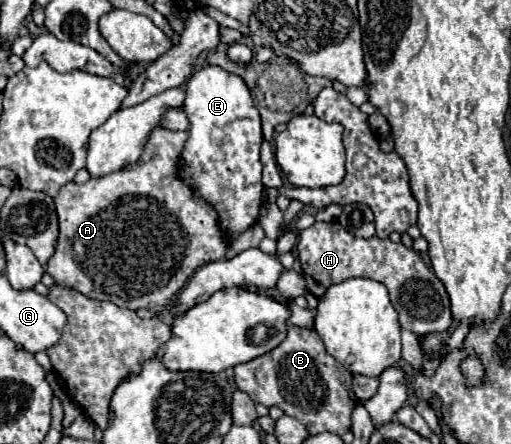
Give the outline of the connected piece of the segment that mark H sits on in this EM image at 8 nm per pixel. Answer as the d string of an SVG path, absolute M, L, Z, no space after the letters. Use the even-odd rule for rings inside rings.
M315 222L313 226L299 232L297 256L307 280L307 288L317 298L321 298L329 286L361 276L387 286L391 304L399 314L401 328L411 330L417 336L425 336L445 332L453 324L445 286L441 280L437 280L437 276L433 276L423 258L403 244L395 244L389 238L381 240L377 236L365 240L349 234L337 222Z

